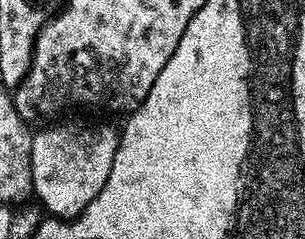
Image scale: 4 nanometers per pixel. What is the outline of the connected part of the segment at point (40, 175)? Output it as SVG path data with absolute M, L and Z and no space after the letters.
M56 124L37 131L32 138L32 190L39 207L61 220L81 216L106 186L119 145L120 132L108 124Z

